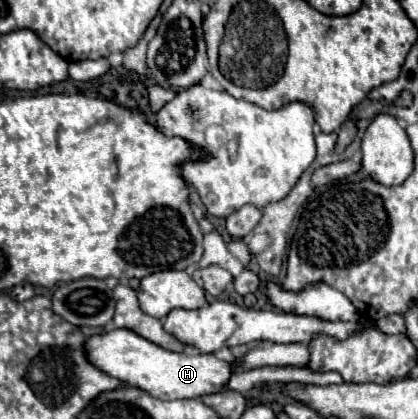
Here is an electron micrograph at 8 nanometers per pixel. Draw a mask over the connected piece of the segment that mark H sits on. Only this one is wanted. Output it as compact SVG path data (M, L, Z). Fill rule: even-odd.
M114 328L102 334L90 336L84 342L84 348L86 348L88 362L94 364L98 370L106 372L108 376L128 386L136 386L160 400L200 398L210 392L220 392L232 374L230 364L214 358L212 354L170 352L152 344L150 340L138 336L136 332L128 328Z

